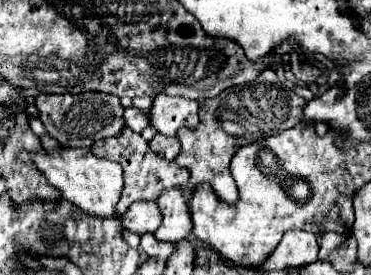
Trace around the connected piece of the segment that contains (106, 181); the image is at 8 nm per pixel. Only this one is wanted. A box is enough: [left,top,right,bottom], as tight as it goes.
[35,148,123,218]

